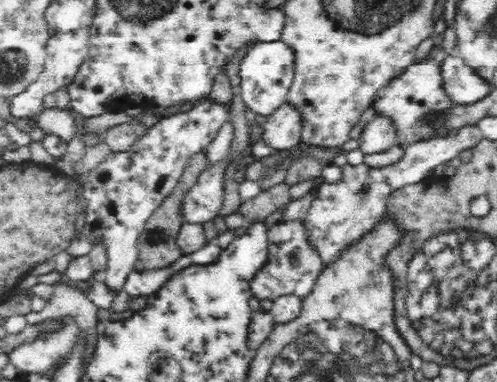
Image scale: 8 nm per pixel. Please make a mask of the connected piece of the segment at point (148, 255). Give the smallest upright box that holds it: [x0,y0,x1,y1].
[136,153,207,272]

